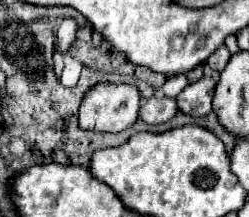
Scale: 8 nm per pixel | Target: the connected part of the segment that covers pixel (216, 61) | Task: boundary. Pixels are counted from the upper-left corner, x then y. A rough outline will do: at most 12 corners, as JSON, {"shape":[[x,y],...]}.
{"shape":[[226,45],[218,47],[208,63],[212,69],[222,71],[230,59]]}

